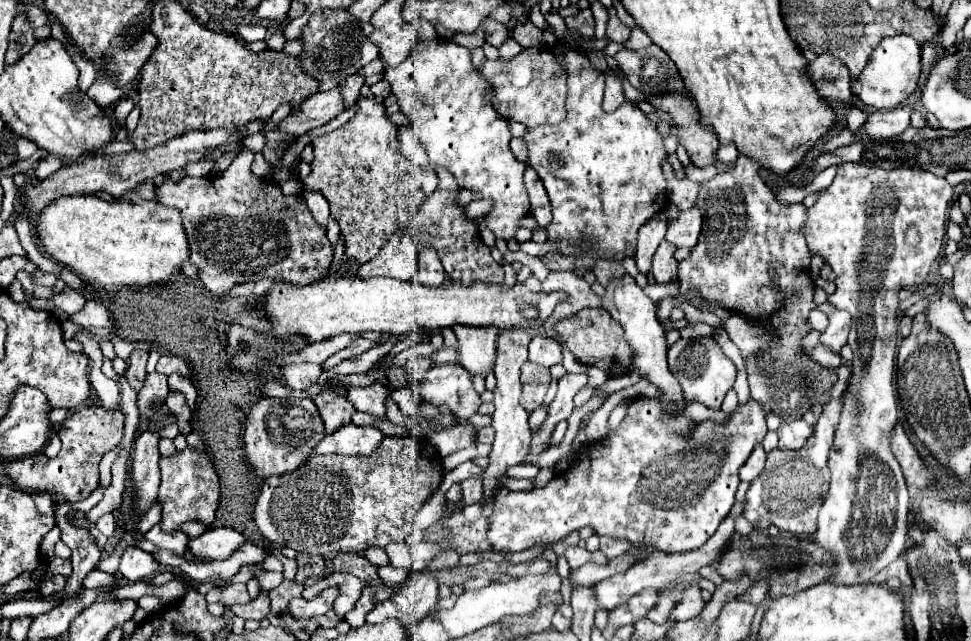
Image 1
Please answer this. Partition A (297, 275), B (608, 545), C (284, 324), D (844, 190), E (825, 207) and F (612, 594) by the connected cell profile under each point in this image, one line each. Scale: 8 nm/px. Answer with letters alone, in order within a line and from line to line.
A
B
C
D E
F

